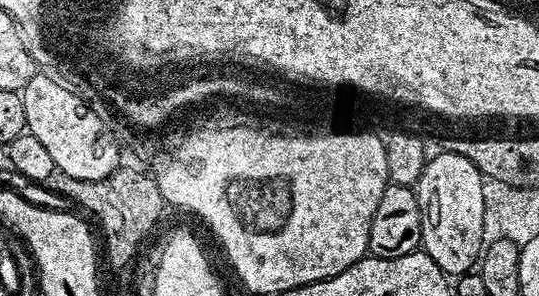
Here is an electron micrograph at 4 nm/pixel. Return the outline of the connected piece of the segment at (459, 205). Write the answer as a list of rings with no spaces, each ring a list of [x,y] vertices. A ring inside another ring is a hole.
[[[438,152],[437,157],[429,156],[424,163],[424,170],[420,172],[420,177],[416,180],[415,190],[418,199],[418,207],[422,211],[422,242],[423,252],[438,263],[438,267],[445,275],[463,275],[473,272],[474,266],[482,256],[482,250],[486,245],[484,235],[484,208],[482,207],[482,183],[485,176],[480,173],[474,163],[470,163],[465,156]]]

